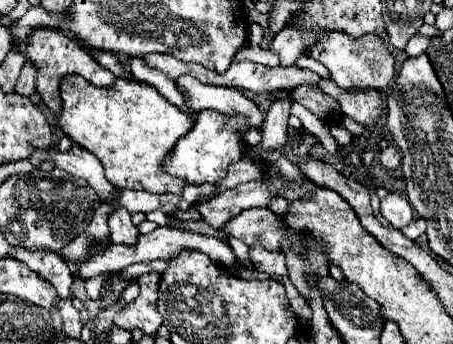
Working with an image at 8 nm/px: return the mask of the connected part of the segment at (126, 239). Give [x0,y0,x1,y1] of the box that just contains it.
[108,208,138,244]

